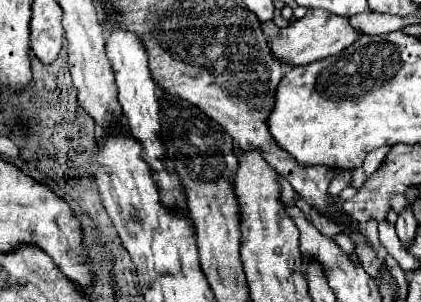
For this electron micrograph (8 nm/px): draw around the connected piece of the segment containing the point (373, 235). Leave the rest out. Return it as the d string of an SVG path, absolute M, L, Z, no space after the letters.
M376 220L366 222L364 234L366 234L366 238L368 238L368 242L370 242L372 248L378 248L380 246L380 240L378 240L378 222Z

